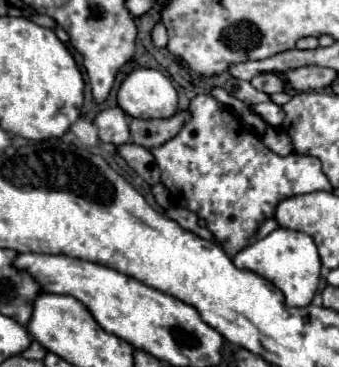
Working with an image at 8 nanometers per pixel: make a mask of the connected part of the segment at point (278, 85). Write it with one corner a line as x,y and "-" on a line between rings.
275,73
255,75
255,77
251,79
251,85
253,85
257,91
263,91
263,93
267,93
267,95
285,91
285,81
279,79
279,75
275,75

